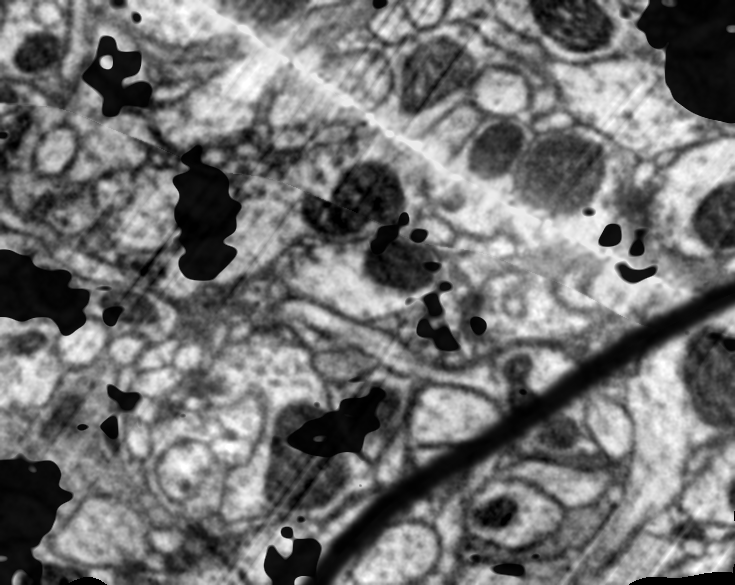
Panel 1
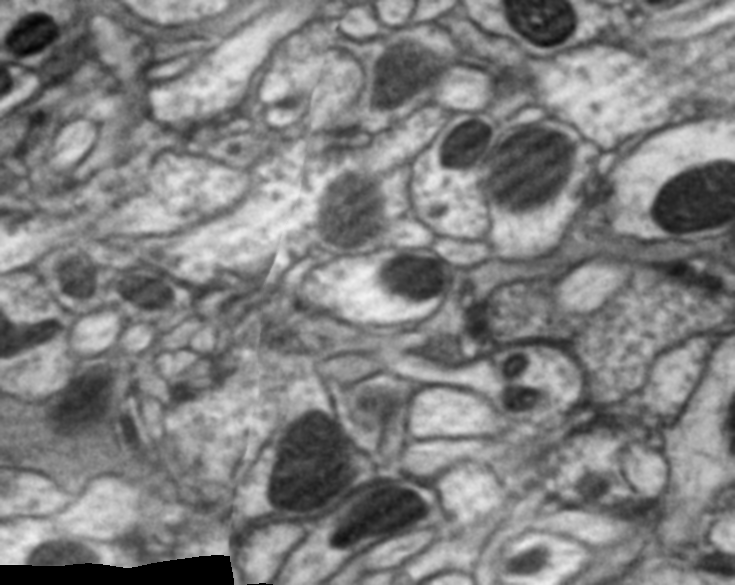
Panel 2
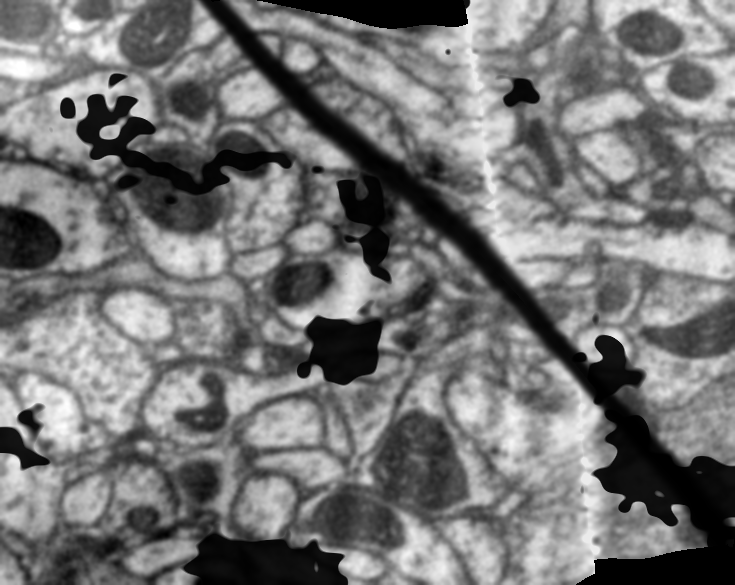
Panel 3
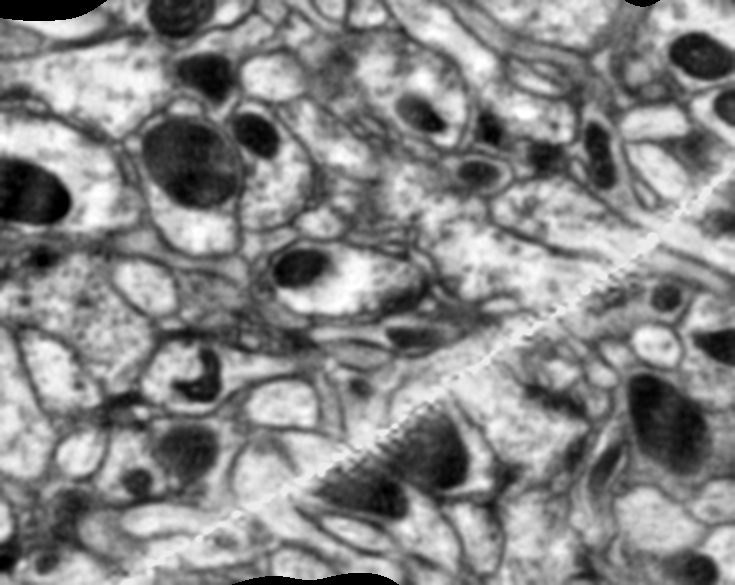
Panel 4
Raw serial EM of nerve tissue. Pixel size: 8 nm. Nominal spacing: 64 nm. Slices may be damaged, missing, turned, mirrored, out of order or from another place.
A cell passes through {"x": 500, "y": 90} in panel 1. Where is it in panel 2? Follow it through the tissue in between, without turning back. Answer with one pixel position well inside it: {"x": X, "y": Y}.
{"x": 463, "y": 89}

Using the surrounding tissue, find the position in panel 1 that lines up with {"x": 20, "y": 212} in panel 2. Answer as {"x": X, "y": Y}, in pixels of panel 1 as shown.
{"x": 0, "y": 224}

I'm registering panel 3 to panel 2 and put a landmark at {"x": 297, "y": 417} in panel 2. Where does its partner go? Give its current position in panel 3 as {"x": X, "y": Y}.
{"x": 434, "y": 412}

